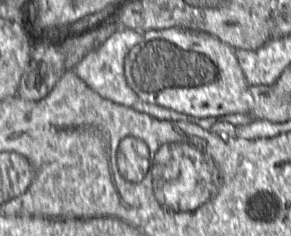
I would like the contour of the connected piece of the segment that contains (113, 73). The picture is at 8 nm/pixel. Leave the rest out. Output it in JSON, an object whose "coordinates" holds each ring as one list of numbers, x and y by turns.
{"coordinates":[[119,23,119,30,110,36,103,44,101,44,98,48,87,54,73,69,75,74,94,92,96,92,98,95,100,95,102,98,107,99,111,102,114,102,116,104,126,106,129,108,132,108,133,110,148,114,149,116,152,116,158,120,166,120,166,121,185,121,190,122,193,124,196,124,203,128,204,130,209,130,212,128,212,126,217,122,229,122,233,124,234,126,239,125,246,125,250,123,253,119,248,114,240,114,240,113,234,113,234,114,225,114,221,116,214,116,214,117,207,117,207,118,198,118,193,117,187,114,179,113,171,109,167,109,158,105,153,105,146,103,142,101,136,93,127,85,125,77,124,77,124,60,128,52,137,44,139,44,142,40,143,32,141,31,133,31,133,30,127,30,124,28,120,28]]}

